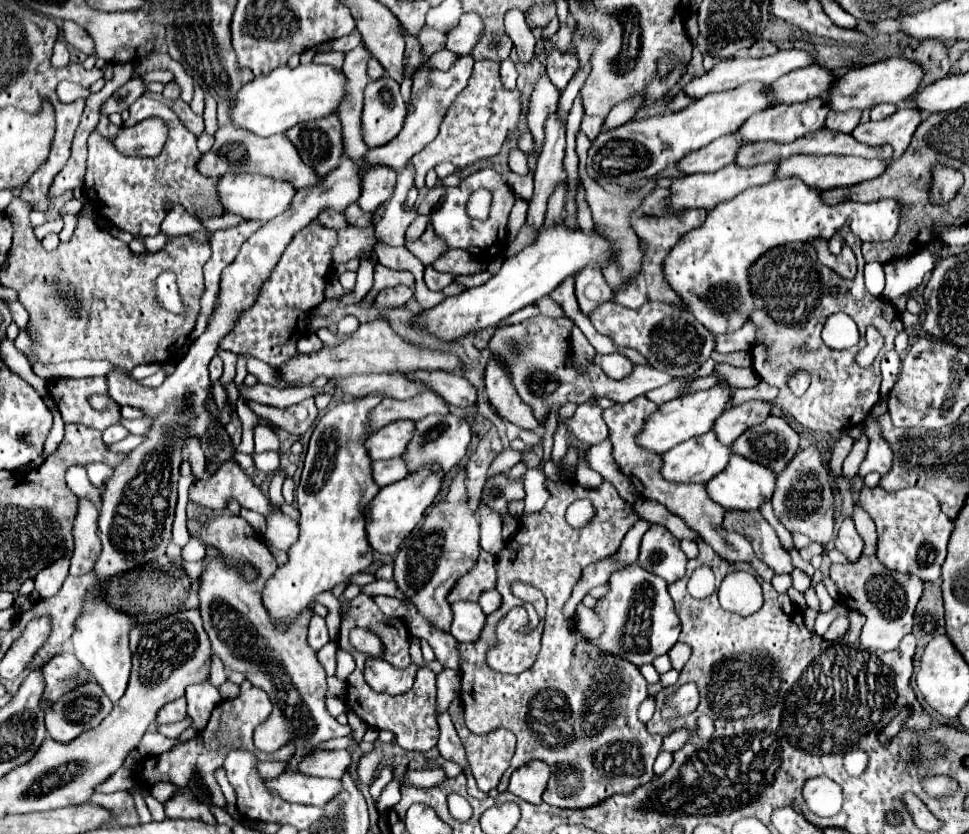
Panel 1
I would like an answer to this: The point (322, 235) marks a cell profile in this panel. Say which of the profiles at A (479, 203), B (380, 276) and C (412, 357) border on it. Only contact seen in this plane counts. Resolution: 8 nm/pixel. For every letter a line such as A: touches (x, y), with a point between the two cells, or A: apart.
A: apart
B: apart
C: touches (286, 360)

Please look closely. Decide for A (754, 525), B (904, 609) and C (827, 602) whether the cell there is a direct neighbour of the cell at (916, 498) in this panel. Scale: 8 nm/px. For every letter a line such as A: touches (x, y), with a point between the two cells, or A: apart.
A: apart
B: touches (898, 571)
C: apart

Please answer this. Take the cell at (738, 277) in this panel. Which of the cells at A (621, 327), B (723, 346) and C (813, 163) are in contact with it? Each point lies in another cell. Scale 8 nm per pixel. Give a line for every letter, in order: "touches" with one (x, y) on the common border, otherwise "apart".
A: touches (698, 320)
B: touches (733, 331)
C: touches (801, 180)

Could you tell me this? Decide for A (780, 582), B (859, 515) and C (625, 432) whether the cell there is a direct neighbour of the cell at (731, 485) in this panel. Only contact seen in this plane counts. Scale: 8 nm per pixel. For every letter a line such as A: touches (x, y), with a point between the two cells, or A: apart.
A: apart
B: apart
C: touches (712, 499)

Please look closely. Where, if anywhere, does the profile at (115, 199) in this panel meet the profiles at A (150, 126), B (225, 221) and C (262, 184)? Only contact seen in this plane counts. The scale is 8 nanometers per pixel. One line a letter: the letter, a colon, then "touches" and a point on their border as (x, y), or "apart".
A: touches (136, 124)
B: touches (210, 215)
C: touches (216, 195)

